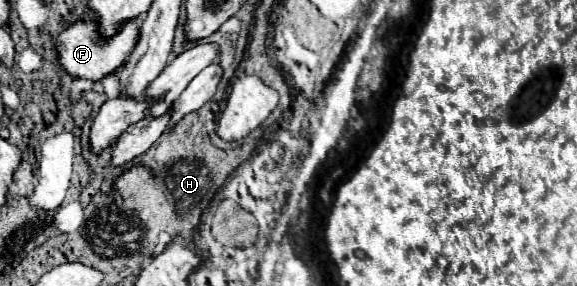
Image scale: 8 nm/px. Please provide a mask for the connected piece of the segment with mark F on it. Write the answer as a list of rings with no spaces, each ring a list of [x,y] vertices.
[[[93,20],[89,22],[77,22],[63,30],[55,40],[55,50],[59,54],[59,64],[69,72],[73,78],[85,78],[85,80],[101,80],[109,74],[113,74],[127,58],[127,54],[135,48],[139,36],[137,22],[131,20],[123,24],[121,32],[109,40],[101,40],[97,34],[97,24]]]

